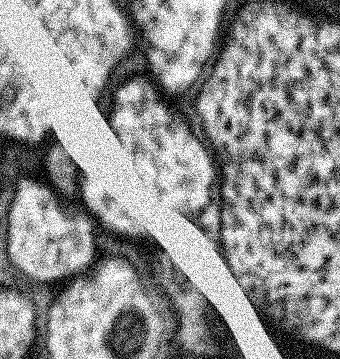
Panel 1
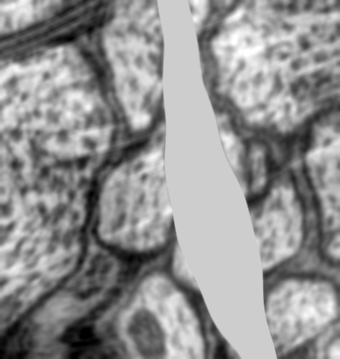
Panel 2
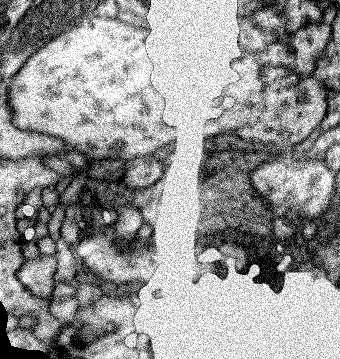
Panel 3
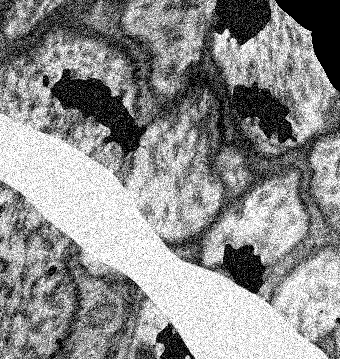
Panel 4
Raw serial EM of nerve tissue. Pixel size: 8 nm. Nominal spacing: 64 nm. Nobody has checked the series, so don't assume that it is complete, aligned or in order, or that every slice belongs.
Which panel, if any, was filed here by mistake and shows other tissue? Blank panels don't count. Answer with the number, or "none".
3

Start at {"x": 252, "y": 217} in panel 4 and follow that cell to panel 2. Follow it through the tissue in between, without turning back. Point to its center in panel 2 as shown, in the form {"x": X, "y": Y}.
{"x": 273, "y": 231}

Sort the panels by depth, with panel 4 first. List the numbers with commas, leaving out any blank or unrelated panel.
4, 1, 2

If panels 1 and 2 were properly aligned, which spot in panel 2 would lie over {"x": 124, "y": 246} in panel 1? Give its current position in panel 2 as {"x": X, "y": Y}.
{"x": 149, "y": 256}

